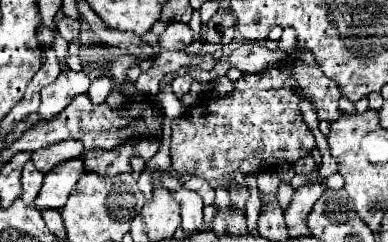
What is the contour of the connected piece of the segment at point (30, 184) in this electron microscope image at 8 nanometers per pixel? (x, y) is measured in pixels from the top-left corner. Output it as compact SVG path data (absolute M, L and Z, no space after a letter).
M28 162L28 164L24 166L24 170L22 170L22 194L20 194L20 198L22 198L26 204L32 204L34 198L36 198L36 194L40 192L42 182L44 182L44 174L40 174L40 172L32 166L32 162Z

